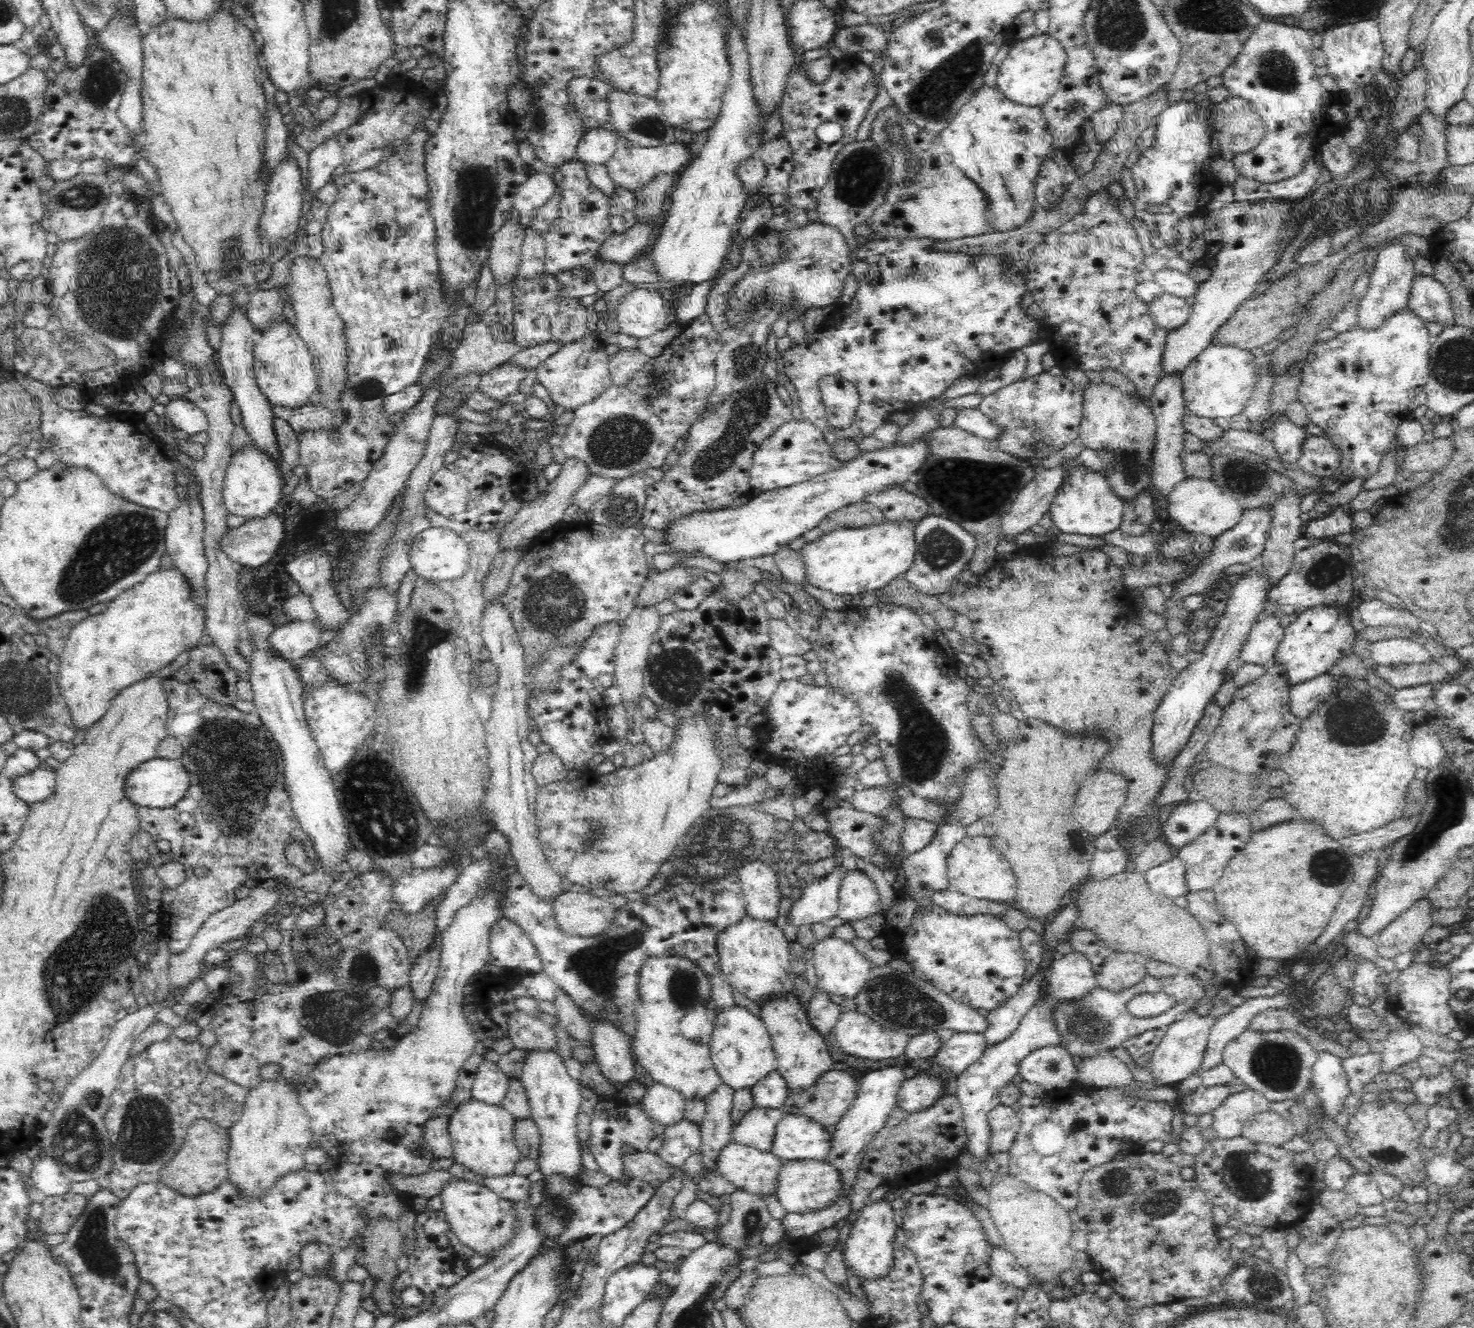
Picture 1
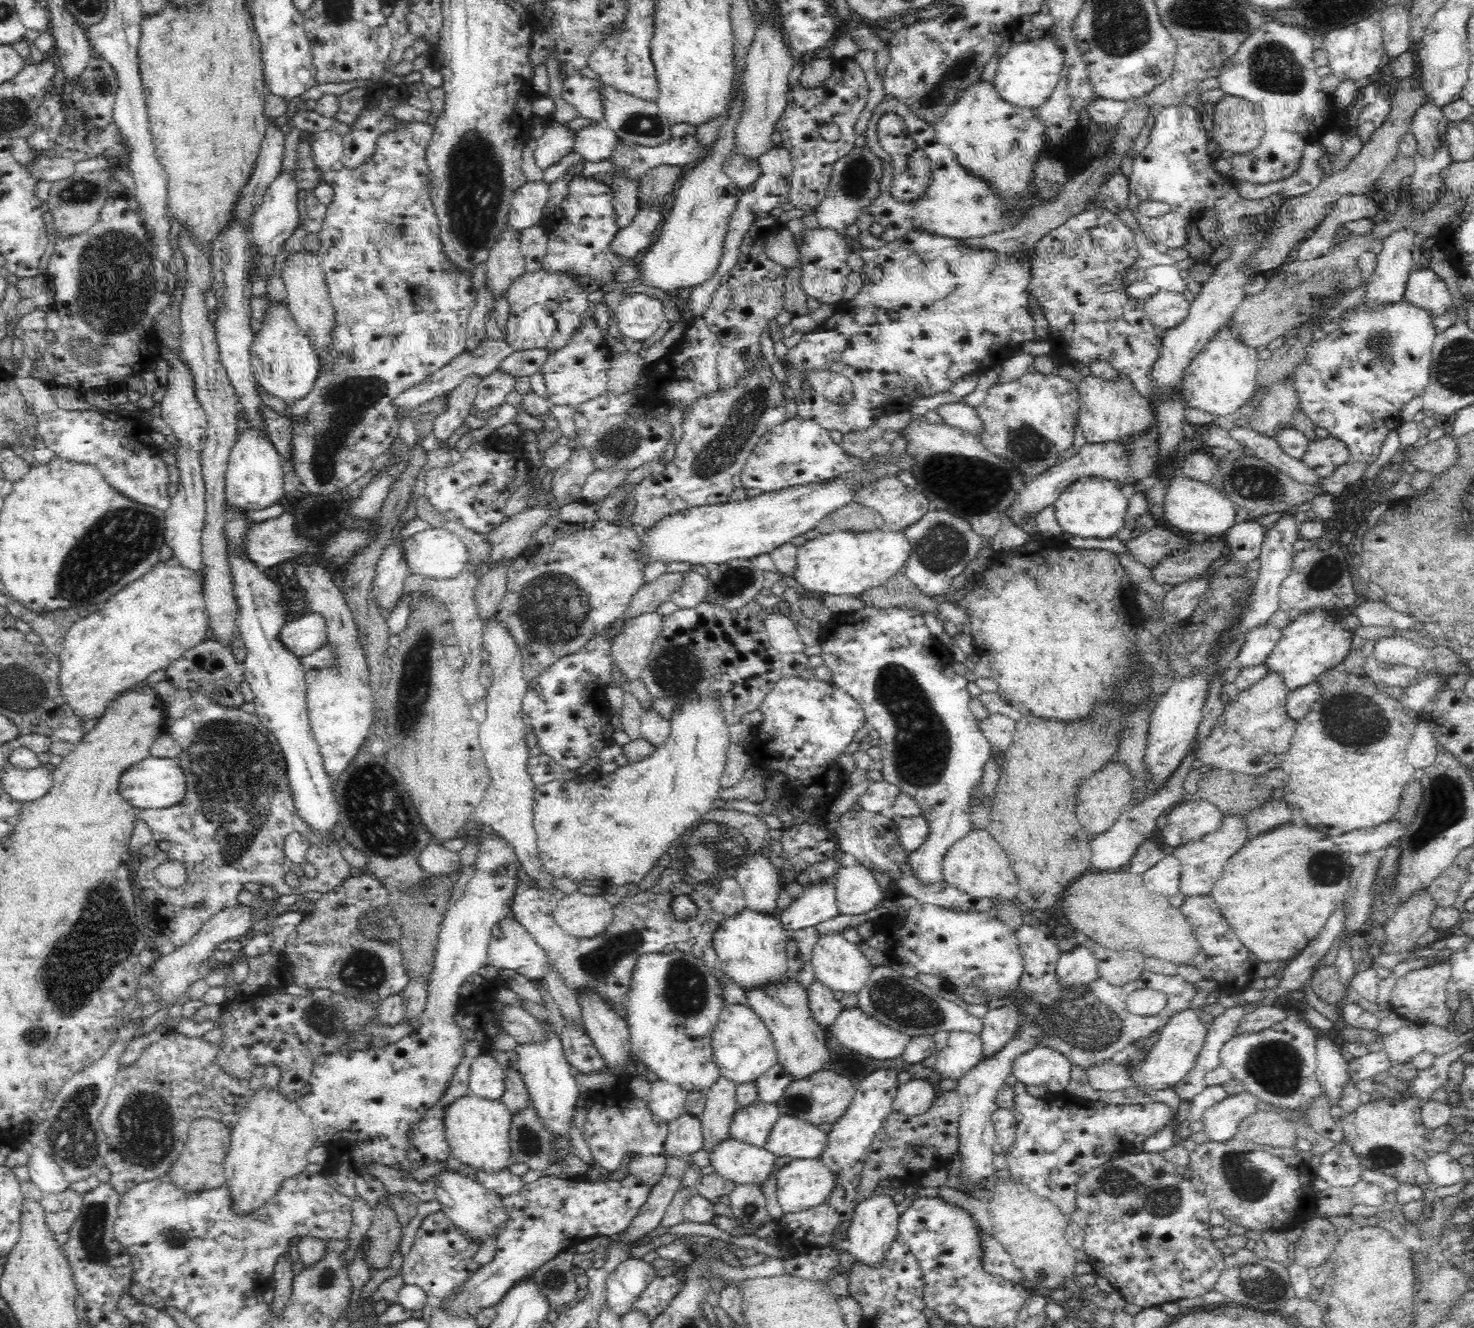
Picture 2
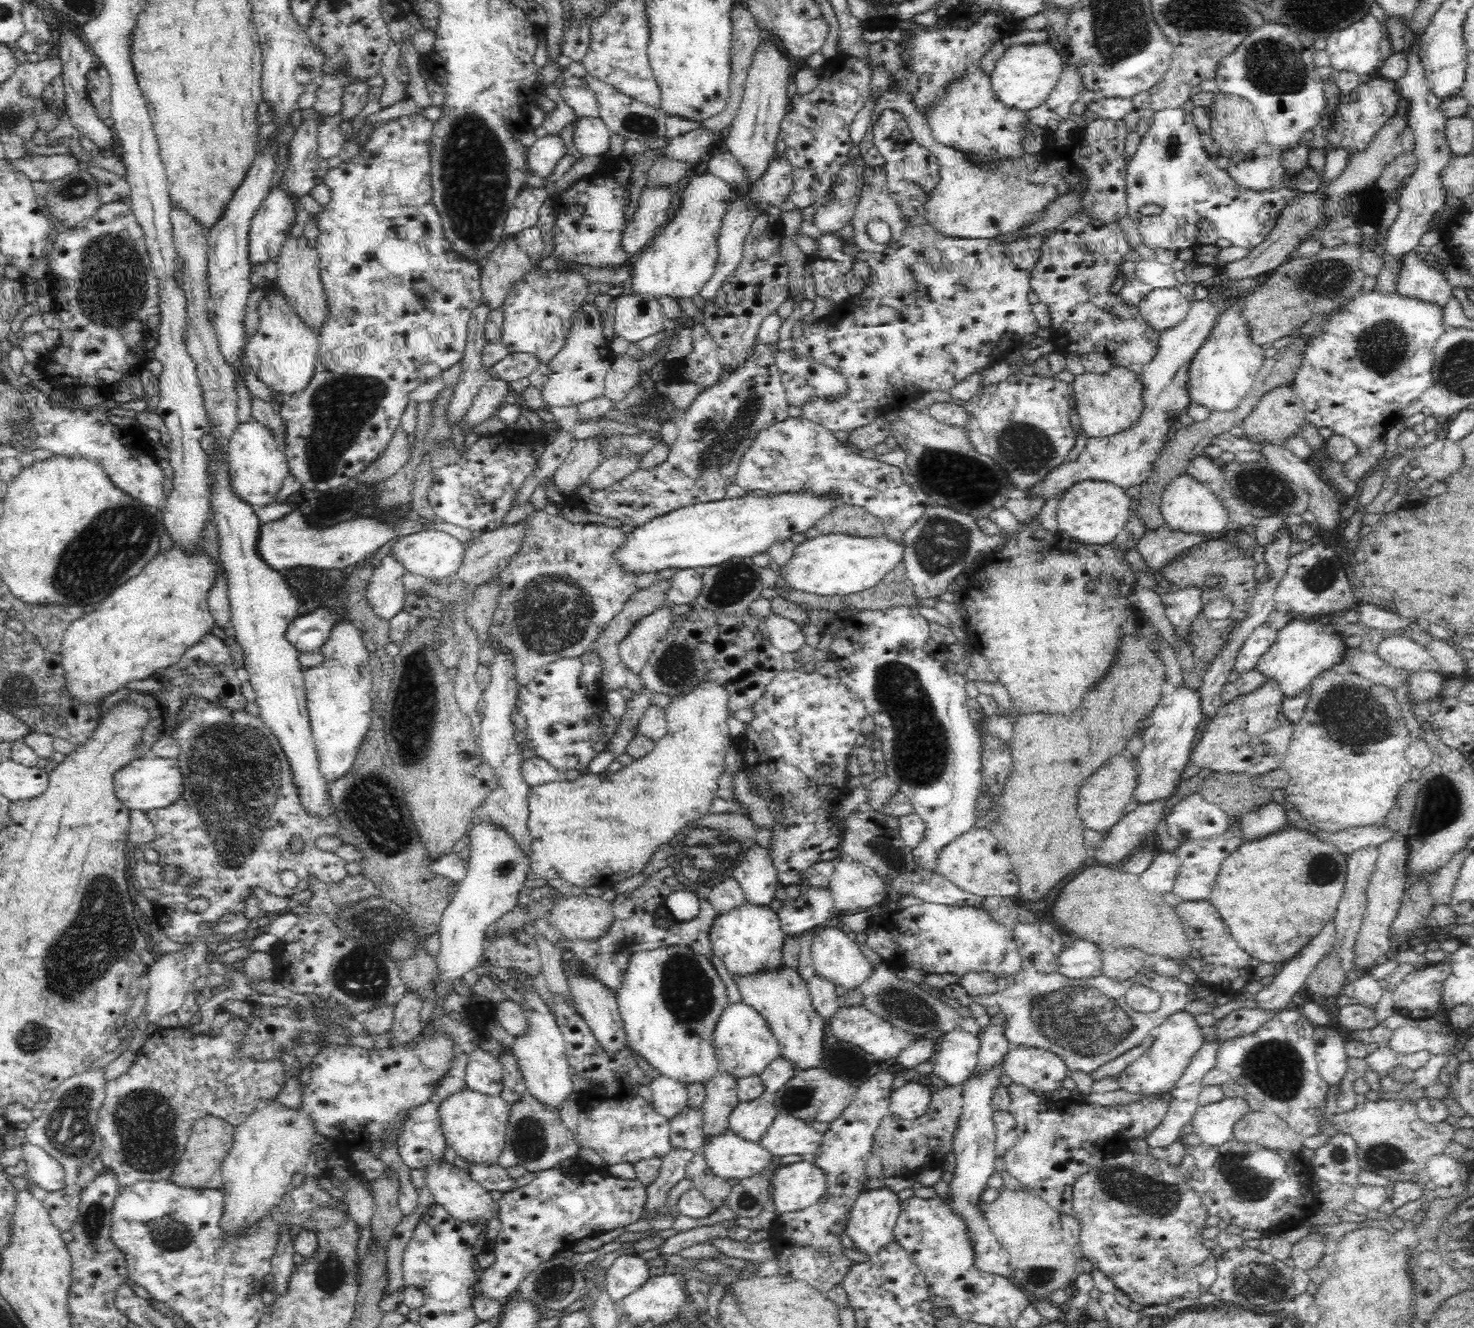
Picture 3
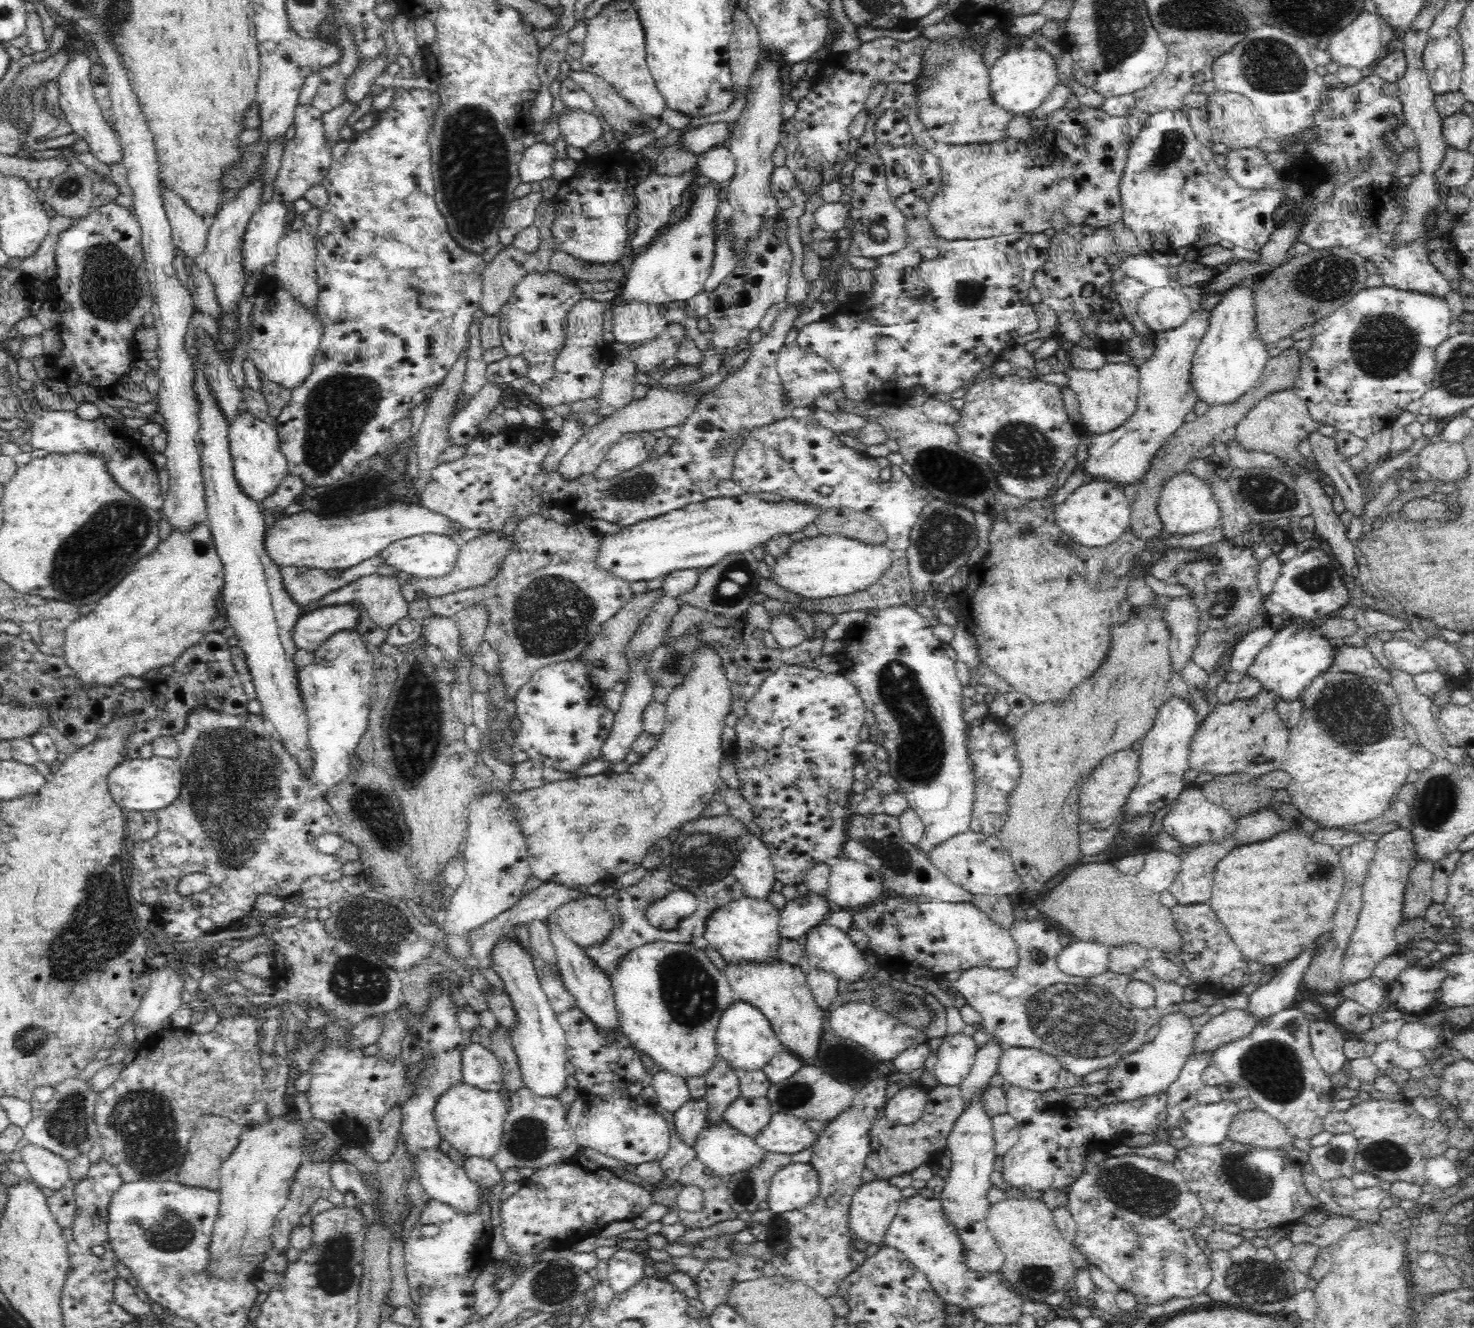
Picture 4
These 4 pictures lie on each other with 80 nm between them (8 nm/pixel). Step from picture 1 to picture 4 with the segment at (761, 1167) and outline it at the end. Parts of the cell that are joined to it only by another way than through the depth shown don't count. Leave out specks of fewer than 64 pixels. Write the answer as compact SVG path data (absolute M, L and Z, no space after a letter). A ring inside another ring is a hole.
M724 1120L718 1122L718 1124L707 1124L707 1126L704 1126L702 1132L698 1134L694 1150L698 1159L704 1163L704 1166L710 1168L716 1176L723 1178L732 1176L736 1172L750 1170L752 1166L760 1164L767 1151L755 1139L738 1132Z

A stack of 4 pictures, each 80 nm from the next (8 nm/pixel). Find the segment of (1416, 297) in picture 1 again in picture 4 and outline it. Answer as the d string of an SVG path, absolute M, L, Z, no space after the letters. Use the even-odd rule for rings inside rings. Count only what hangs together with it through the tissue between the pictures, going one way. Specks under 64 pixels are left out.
M1376 74L1362 77L1362 81L1355 86L1344 86L1341 83L1335 88L1325 89L1322 94L1322 103L1316 108L1310 127L1317 128L1317 141L1306 144L1290 145L1281 151L1295 153L1296 161L1280 172L1280 181L1276 187L1284 191L1284 204L1274 210L1274 225L1279 227L1287 221L1287 218L1293 213L1293 210L1302 203L1310 203L1314 210L1308 214L1308 218L1302 224L1302 230L1296 236L1296 243L1306 243L1311 249L1320 250L1323 248L1346 247L1350 251L1363 256L1365 259L1374 263L1378 268L1378 273L1386 279L1385 286L1396 288L1400 291L1408 292L1426 292L1428 296L1445 297L1451 291L1450 282L1430 263L1426 249L1427 227L1434 224L1436 227L1436 218L1434 210L1426 218L1426 230L1424 236L1410 240L1402 246L1395 244L1395 230L1397 224L1401 221L1403 213L1403 198L1401 198L1405 187L1400 187L1398 178L1393 176L1397 167L1397 160L1400 152L1396 152L1385 142L1385 132L1396 130L1400 124L1404 124L1403 106L1400 102L1398 86L1395 83L1387 82ZM1326 171L1335 173L1336 183L1331 199L1327 202L1316 201L1313 191L1322 183Z

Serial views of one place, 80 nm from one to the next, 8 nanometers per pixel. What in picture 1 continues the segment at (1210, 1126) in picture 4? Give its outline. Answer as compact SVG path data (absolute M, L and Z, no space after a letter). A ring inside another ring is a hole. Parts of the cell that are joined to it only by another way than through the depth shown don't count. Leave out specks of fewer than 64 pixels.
M1244 1089L1229 1094L1216 1110L1212 1110L1211 1126L1220 1138L1236 1138L1242 1134L1245 1120L1266 1111L1270 1111L1270 1100L1260 1092Z

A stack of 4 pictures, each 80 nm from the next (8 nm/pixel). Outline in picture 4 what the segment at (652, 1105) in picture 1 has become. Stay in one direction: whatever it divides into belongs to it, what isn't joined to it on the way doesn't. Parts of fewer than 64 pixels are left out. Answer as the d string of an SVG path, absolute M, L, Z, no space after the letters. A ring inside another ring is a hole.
M666 1070L653 1074L651 1086L656 1093L656 1104L666 1112L675 1113L682 1104L691 1099L686 1078Z

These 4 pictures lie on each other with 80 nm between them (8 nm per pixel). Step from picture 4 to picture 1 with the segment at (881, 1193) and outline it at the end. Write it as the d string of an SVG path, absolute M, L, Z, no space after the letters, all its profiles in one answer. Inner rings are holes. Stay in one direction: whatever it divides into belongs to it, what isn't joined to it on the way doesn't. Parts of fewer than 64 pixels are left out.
M885 1199L869 1202L862 1208L860 1216L853 1222L844 1250L844 1263L847 1270L859 1280L886 1277L894 1265L894 1244L898 1224L894 1221L894 1209Z

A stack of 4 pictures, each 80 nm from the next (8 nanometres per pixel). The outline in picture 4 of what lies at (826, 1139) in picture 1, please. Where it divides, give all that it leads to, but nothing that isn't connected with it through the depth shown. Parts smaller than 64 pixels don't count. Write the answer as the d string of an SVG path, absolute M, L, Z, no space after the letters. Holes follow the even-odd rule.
M773 1113L770 1122L758 1132L755 1141L768 1152L796 1154L812 1147L819 1133L810 1129L807 1121L786 1114Z

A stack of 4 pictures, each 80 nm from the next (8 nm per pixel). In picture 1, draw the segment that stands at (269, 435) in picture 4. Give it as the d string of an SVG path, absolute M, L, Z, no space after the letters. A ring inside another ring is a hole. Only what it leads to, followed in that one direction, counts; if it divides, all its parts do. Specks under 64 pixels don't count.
M245 446L234 456L225 472L222 487L223 507L230 514L244 518L264 518L283 497L284 481L280 469L275 465L269 454L262 452L259 446Z

